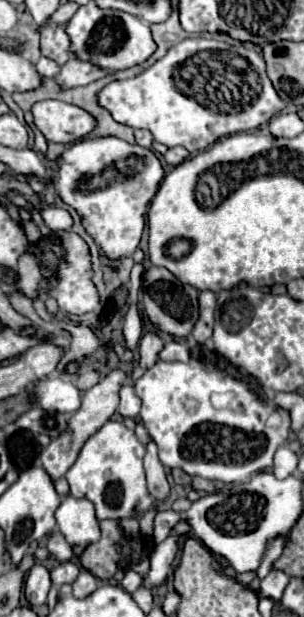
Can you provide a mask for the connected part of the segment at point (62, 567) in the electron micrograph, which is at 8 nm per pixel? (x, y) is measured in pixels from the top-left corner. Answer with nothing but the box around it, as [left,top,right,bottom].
[51,561,79,585]

